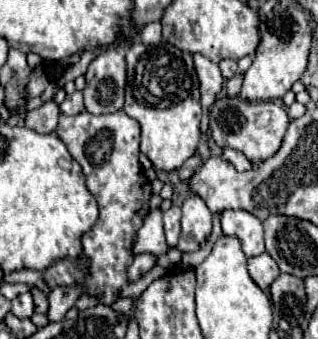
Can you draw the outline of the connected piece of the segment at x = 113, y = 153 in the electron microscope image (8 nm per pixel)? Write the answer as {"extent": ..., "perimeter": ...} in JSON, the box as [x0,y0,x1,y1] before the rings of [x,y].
{"extent":[45,110,151,306],"perimeter":[[[123,110],[113,112],[113,114],[101,114],[101,116],[95,116],[91,112],[79,112],[77,116],[61,114],[57,134],[65,142],[65,146],[69,148],[71,156],[83,168],[85,184],[87,184],[89,192],[97,198],[97,204],[99,204],[99,220],[91,228],[91,232],[87,232],[83,236],[83,256],[89,256],[91,268],[81,272],[81,266],[77,264],[79,258],[65,258],[65,260],[59,260],[57,264],[53,264],[51,268],[45,270],[45,282],[51,288],[65,286],[65,284],[77,284],[77,282],[85,284],[87,294],[95,294],[95,296],[101,298],[101,304],[111,306],[117,300],[119,290],[127,284],[125,270],[133,262],[131,246],[133,246],[133,240],[135,240],[135,234],[137,234],[139,226],[143,224],[143,220],[149,212],[151,184],[145,178],[145,174],[141,170],[141,164],[139,164],[139,124],[133,118],[129,118]]]}

